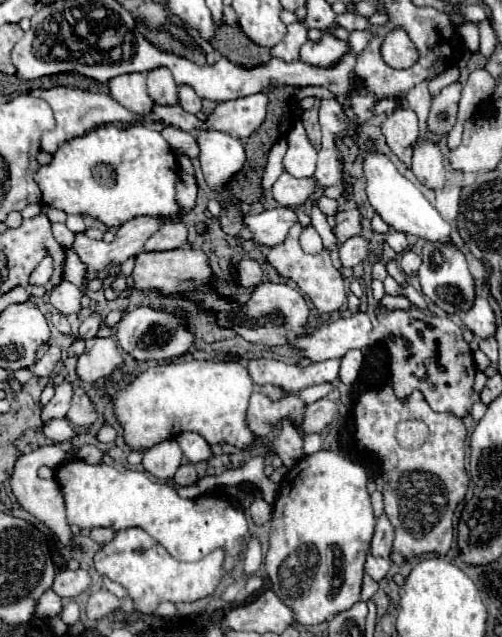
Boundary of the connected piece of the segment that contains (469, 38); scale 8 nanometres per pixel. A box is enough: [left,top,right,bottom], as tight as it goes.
[457,23,479,53]

